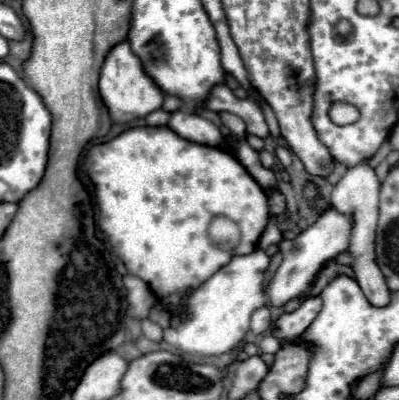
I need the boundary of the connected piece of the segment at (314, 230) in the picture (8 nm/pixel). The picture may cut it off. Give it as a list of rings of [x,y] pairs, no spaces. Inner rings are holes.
[[[329,208],[323,216],[317,218],[315,224],[311,224],[305,232],[299,232],[293,240],[285,240],[281,230],[277,226],[276,218],[269,218],[269,224],[259,240],[259,248],[269,248],[271,244],[277,244],[281,254],[283,254],[283,262],[277,268],[273,280],[269,282],[269,286],[265,288],[265,296],[269,300],[271,306],[285,306],[289,300],[301,298],[309,286],[313,284],[317,272],[323,268],[325,262],[333,260],[337,254],[347,252],[349,246],[349,232],[351,232],[351,218],[345,214],[339,214],[335,208]]]

